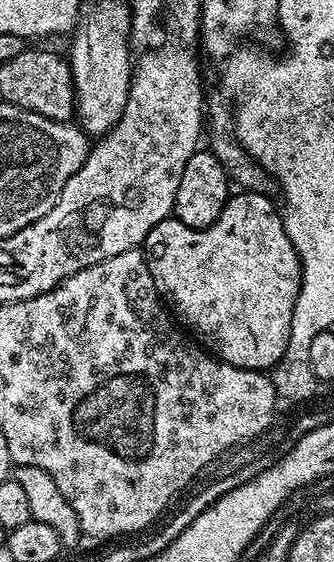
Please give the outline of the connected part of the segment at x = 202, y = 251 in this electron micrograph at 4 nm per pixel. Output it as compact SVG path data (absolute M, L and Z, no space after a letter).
M265 192L237 193L234 193L229 201L225 203L223 212L219 212L219 216L216 220L214 220L210 226L204 226L201 230L191 228L187 224L180 222L178 218L172 216L164 218L159 224L155 224L155 228L151 228L151 232L145 237L143 253L147 260L147 264L149 265L151 276L157 285L158 294L160 294L162 299L172 307L175 314L175 309L177 309L178 315L176 314L176 317L179 319L180 325L184 327L186 331L196 335L202 347L208 348L216 357L220 358L222 362L226 362L232 366L238 366L244 370L269 372L285 357L285 349L289 343L291 316L293 315L293 309L295 308L297 294L301 291L301 261L297 258L295 248L287 236L282 215L279 213L279 210L276 210L276 208L273 207L272 200L265 195Z

